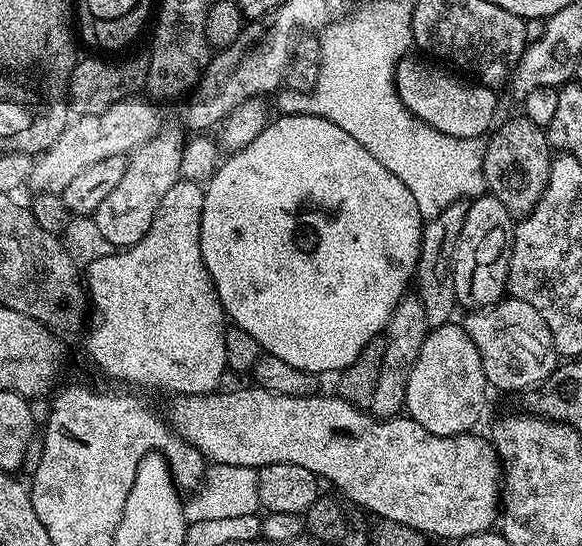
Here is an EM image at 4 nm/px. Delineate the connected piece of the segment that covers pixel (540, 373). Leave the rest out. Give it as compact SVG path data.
M510 296L487 309L470 312L466 317L469 318L463 321L463 327L479 351L486 384L490 388L509 391L540 386L557 368L559 354L553 345L553 336L531 303Z

